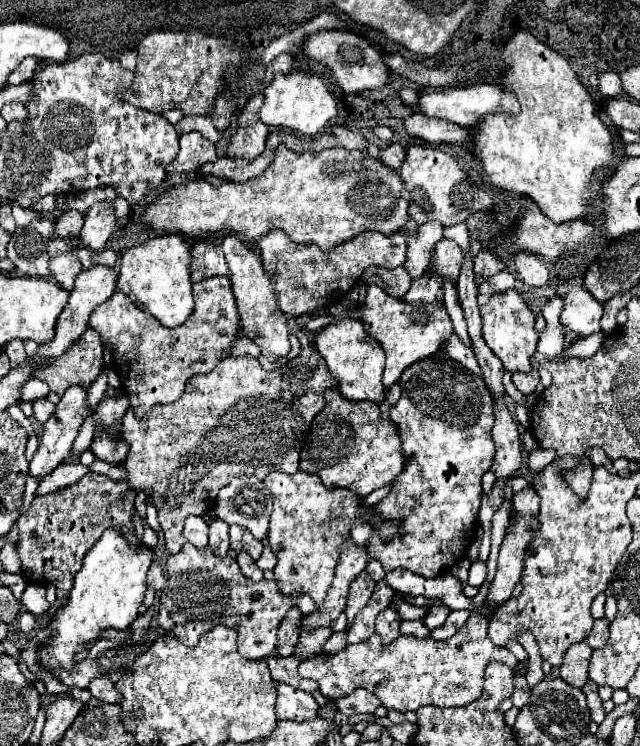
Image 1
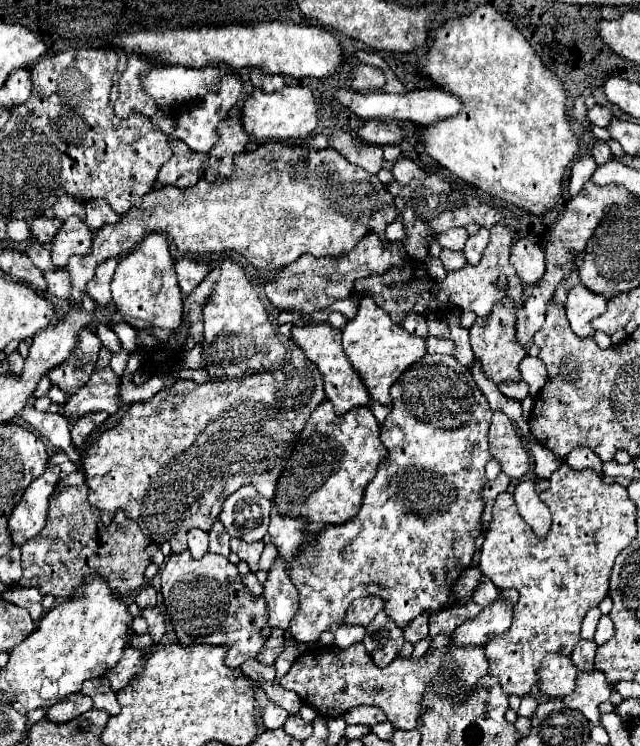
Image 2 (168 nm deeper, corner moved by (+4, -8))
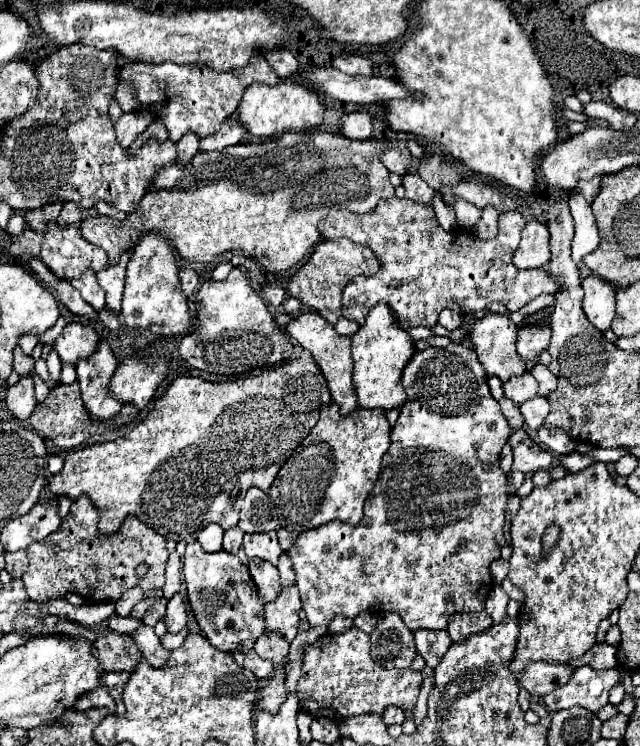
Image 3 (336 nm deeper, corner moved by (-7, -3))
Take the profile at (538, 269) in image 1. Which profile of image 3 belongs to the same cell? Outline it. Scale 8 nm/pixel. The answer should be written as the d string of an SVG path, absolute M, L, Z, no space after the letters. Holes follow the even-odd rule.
M528 222L522 232L522 240L514 252L514 266L520 270L544 268L548 262L550 262L548 228L540 222Z

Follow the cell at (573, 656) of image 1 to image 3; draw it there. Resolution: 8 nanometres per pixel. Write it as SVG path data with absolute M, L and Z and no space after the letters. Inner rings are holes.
M540 660L536 664L530 664L524 670L524 678L518 682L520 688L526 688L534 696L546 696L548 692L564 686L568 678L572 678L574 670L570 664L564 662L546 662Z

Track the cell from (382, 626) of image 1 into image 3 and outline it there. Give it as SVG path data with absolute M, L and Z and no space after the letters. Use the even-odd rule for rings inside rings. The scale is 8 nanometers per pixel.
M384 612L378 620L372 640L372 660L384 668L408 668L416 656L414 634L396 612Z

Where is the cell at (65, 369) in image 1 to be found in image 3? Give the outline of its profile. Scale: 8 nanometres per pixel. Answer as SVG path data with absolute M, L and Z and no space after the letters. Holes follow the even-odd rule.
M72 322L58 336L56 352L64 364L78 364L80 360L90 358L98 350L100 342L102 338L92 326Z

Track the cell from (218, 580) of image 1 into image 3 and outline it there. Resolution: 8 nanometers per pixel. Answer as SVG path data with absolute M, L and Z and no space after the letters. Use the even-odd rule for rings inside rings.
M190 542L186 546L182 572L186 578L190 608L210 644L224 652L248 654L256 640L266 632L264 604L258 600L258 588L248 568L238 560L238 556L226 550L208 554L198 542Z

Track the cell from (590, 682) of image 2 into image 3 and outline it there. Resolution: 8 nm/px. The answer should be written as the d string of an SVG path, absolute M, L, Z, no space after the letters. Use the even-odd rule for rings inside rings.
M580 666L576 668L568 684L544 696L544 704L552 712L570 708L574 704L588 708L590 712L598 712L604 704L608 704L610 688L614 688L620 682L622 682L622 668L608 668L604 672L596 672L588 666Z

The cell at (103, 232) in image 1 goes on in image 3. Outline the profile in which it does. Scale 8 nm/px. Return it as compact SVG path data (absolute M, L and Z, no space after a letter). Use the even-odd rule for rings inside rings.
M54 222L44 234L40 260L56 276L72 280L80 278L88 268L94 272L104 268L108 256L102 248L96 248L80 236L80 226L60 226Z

